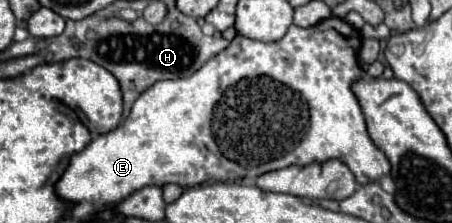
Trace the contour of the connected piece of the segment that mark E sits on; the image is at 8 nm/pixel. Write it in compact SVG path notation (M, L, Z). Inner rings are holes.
M326 18L324 22L316 24L316 26L310 26L310 28L300 28L300 26L290 26L286 36L276 40L276 42L258 42L258 40L250 40L246 36L236 36L230 46L226 50L222 50L220 54L212 56L200 70L196 70L190 78L180 78L180 80L162 80L162 82L156 82L154 86L150 86L148 90L144 90L138 100L134 102L132 110L130 110L130 116L120 122L118 128L114 128L112 132L108 134L102 134L102 136L96 136L90 140L90 144L86 146L86 150L80 150L78 154L74 154L74 158L70 158L70 166L64 170L62 178L58 180L58 186L56 186L56 196L68 204L80 204L80 202L90 202L90 204L116 204L120 200L124 200L126 196L130 196L134 190L140 190L144 186L166 186L166 184L178 184L182 188L190 188L190 186L198 186L198 184L204 184L210 180L210 176L206 172L188 172L188 148L192 146L204 146L206 152L210 152L222 166L222 174L224 178L220 182L226 182L226 180L234 180L236 178L256 178L264 172L272 172L272 170L278 170L278 168L286 168L286 166L292 166L292 164L298 164L298 166L306 166L310 162L326 162L330 158L338 158L342 162L348 162L348 156L352 156L354 152L354 166L352 168L352 174L356 176L356 182L358 184L370 184L370 182L378 182L380 178L388 176L390 174L390 168L388 168L388 158L382 150L378 150L378 146L374 146L374 142L370 140L368 132L366 132L366 124L364 124L364 114L358 106L358 100L356 96L352 94L350 90L350 84L358 78L362 78L362 70L360 70L360 64L358 64L358 48L360 48L360 34L350 26L346 24L344 20L340 18Z

